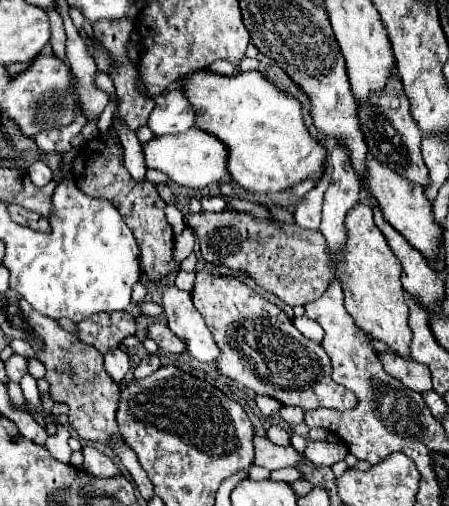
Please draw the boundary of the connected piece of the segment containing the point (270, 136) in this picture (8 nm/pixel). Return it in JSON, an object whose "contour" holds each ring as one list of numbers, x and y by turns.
{"contour":[[208,70,188,74,184,80,184,94,190,96,190,102,198,110,196,126,214,134,218,140,226,142,230,148,230,174,236,184,240,184,248,192,258,194,270,194,270,192,282,192,292,188,294,184,300,184,304,180,320,182,324,170,326,170,326,158,328,150,310,136,304,116,302,116,302,104,286,90,278,88,272,80,268,80,258,70,242,72,238,76,220,76,212,74]]}

